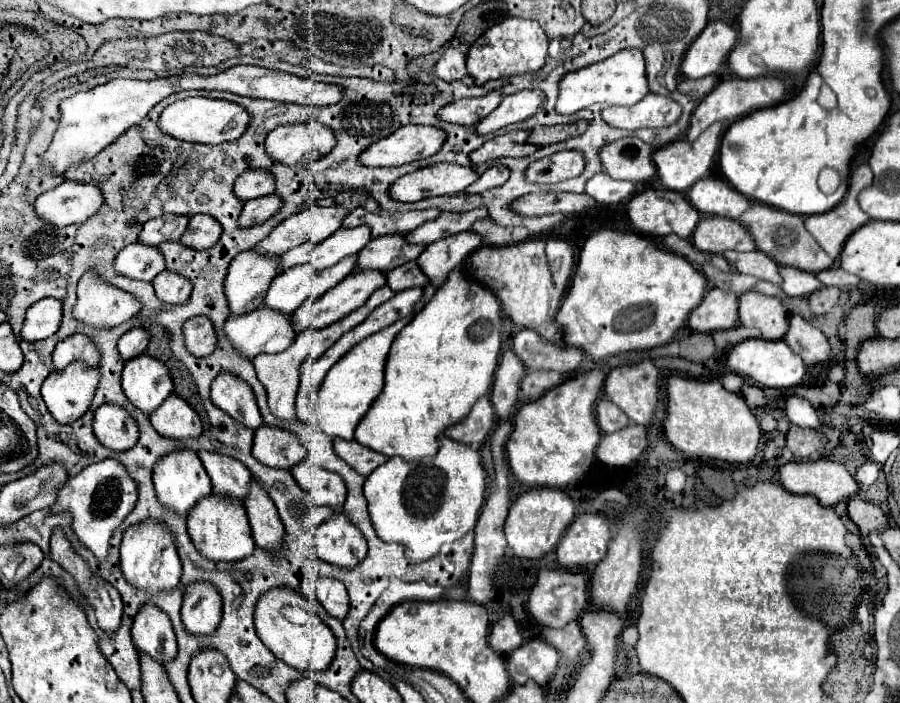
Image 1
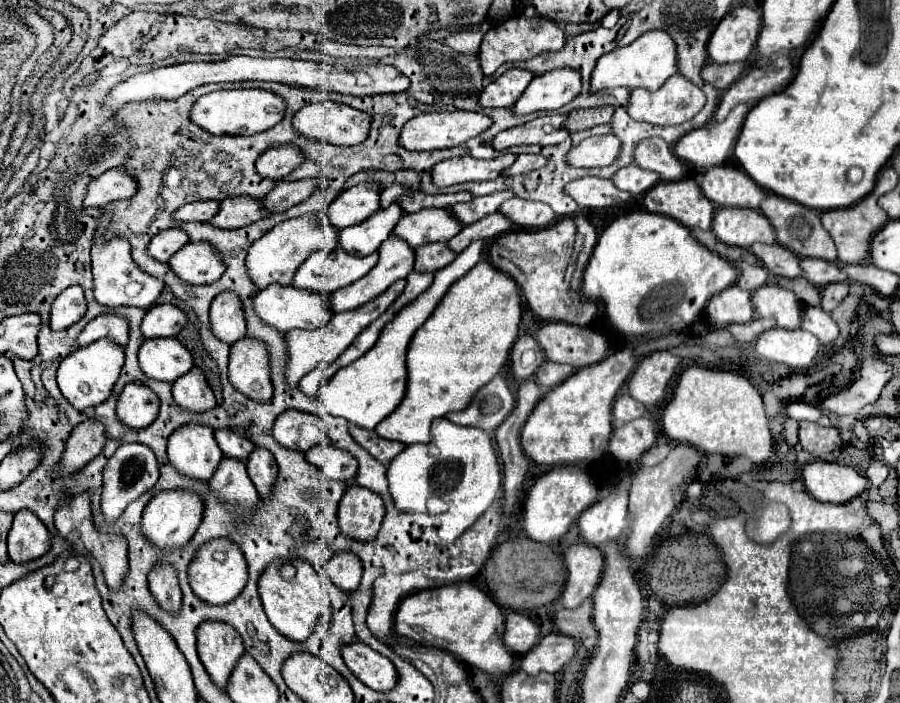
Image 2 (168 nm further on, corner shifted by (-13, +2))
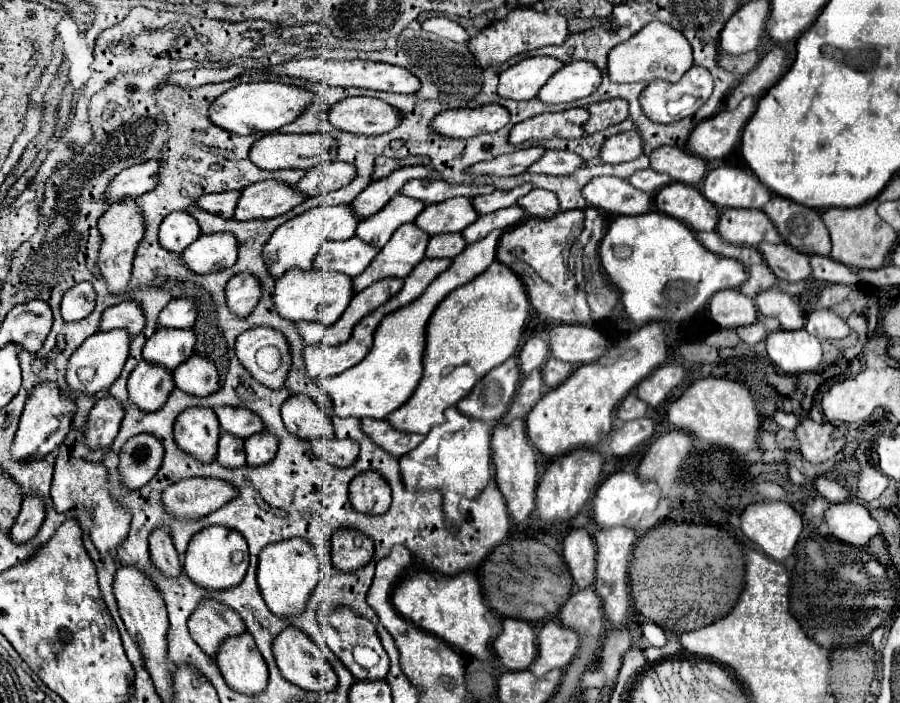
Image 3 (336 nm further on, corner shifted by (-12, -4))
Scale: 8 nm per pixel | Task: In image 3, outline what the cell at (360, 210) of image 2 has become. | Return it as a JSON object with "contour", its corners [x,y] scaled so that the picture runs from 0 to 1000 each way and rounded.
{"contour":[[[456,236],[456,239],[444,239],[440,245],[436,245],[433,250],[411,259],[411,265],[407,265],[407,270],[402,270],[391,287],[389,296],[396,304],[396,310],[409,310],[413,304],[418,304],[420,299],[427,296],[427,290],[458,253],[473,253],[473,250],[482,250],[484,245],[471,236]]]}

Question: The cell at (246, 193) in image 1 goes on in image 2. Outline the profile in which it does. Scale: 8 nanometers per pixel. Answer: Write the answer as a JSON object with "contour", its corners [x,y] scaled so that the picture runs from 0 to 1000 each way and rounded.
{"contour":[[[306,205],[286,225],[286,245],[294,253],[314,256],[323,242],[334,236],[337,216],[328,205]]]}

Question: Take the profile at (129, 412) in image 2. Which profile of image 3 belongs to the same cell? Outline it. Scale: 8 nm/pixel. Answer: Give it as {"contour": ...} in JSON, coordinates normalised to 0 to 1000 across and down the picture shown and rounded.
{"contour":[[[156,515],[142,538],[144,572],[158,586],[176,586],[184,575],[189,558],[193,555],[191,529],[176,523],[171,518]]]}

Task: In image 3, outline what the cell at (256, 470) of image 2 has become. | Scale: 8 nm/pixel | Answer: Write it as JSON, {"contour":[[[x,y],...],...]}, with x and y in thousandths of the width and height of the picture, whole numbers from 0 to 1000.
{"contour":[[[289,615],[271,629],[271,640],[273,640],[273,660],[284,666],[298,660],[307,649],[309,632],[304,620],[300,620],[298,615]]]}

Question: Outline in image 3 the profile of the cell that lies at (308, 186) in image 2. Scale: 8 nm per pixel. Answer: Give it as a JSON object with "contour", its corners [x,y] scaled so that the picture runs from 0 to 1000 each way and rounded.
{"contour":[[[380,230],[356,233],[342,242],[340,250],[327,267],[336,273],[340,282],[364,276],[384,265],[393,253],[393,245],[396,242],[391,239],[391,233],[380,233]]]}

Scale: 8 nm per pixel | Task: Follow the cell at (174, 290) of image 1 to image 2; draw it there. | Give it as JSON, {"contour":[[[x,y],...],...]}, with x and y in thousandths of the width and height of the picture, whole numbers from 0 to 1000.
{"contour":[[[210,344],[190,364],[188,378],[210,404],[234,404],[250,387],[246,358],[232,344]]]}

